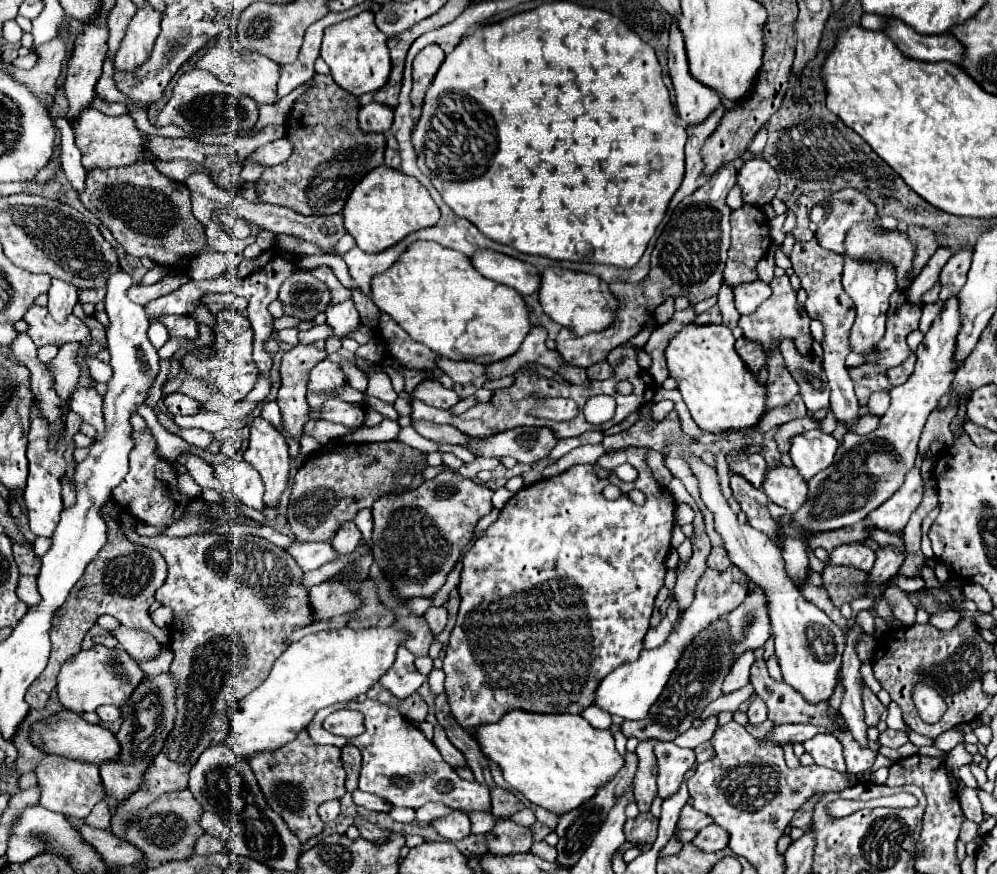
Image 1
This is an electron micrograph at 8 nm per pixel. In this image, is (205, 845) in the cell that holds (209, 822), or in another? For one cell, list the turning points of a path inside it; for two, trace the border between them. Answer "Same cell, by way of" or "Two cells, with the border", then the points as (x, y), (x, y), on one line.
Two cells, with the border (205, 834), (211, 835), (212, 837), (215, 837), (216, 839), (221, 839), (223, 842), (225, 842)

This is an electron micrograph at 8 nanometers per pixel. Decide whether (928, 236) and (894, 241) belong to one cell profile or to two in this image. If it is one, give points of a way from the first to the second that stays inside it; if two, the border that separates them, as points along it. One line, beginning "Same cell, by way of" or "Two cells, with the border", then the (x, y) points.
Two cells, with the border (907, 234), (909, 235), (910, 243), (914, 244), (915, 247), (915, 257), (909, 272), (911, 282)

